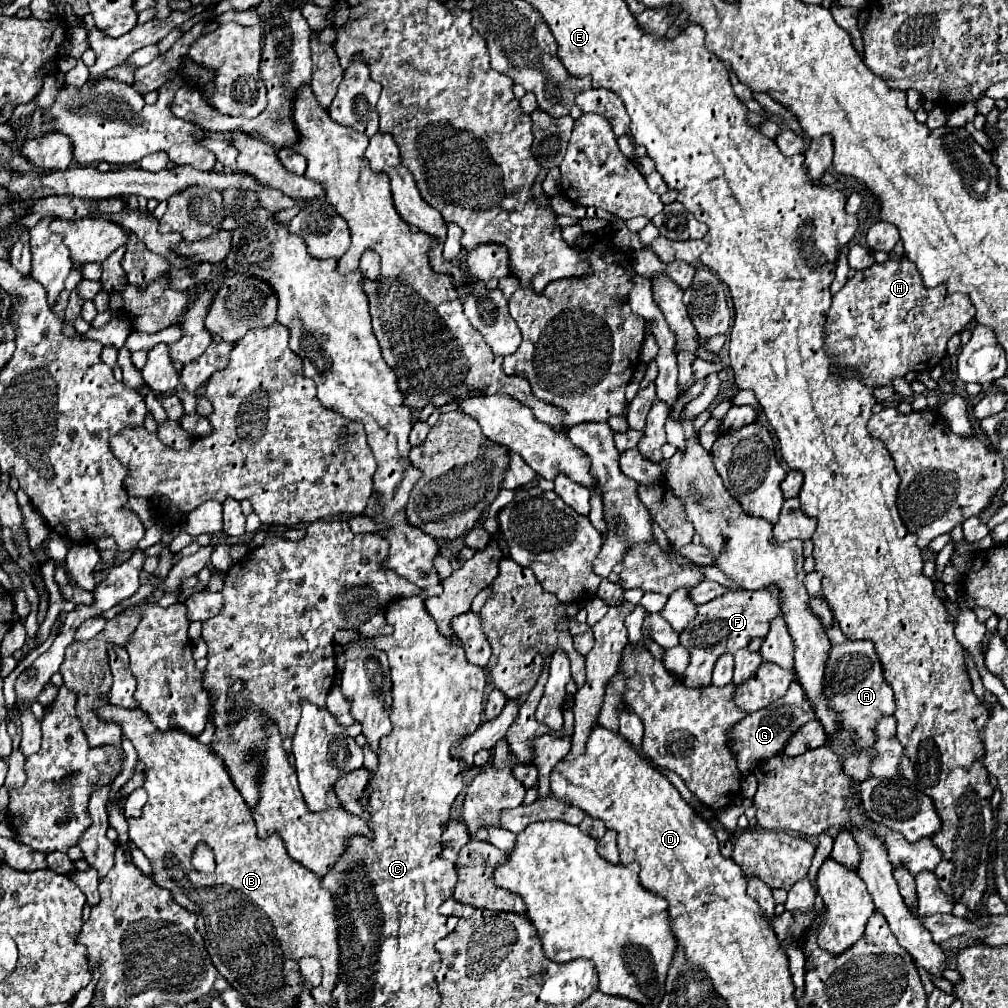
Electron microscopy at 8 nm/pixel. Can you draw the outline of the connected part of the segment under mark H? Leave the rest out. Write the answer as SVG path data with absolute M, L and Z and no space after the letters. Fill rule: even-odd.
M905 257L899 261L889 259L887 263L875 263L845 283L845 287L833 295L831 309L825 323L825 351L831 357L831 373L837 377L859 377L869 387L887 387L893 379L905 377L907 373L931 371L947 355L945 345L951 335L959 333L975 317L975 307L967 295L947 295L943 285L933 289L923 285L915 265Z

